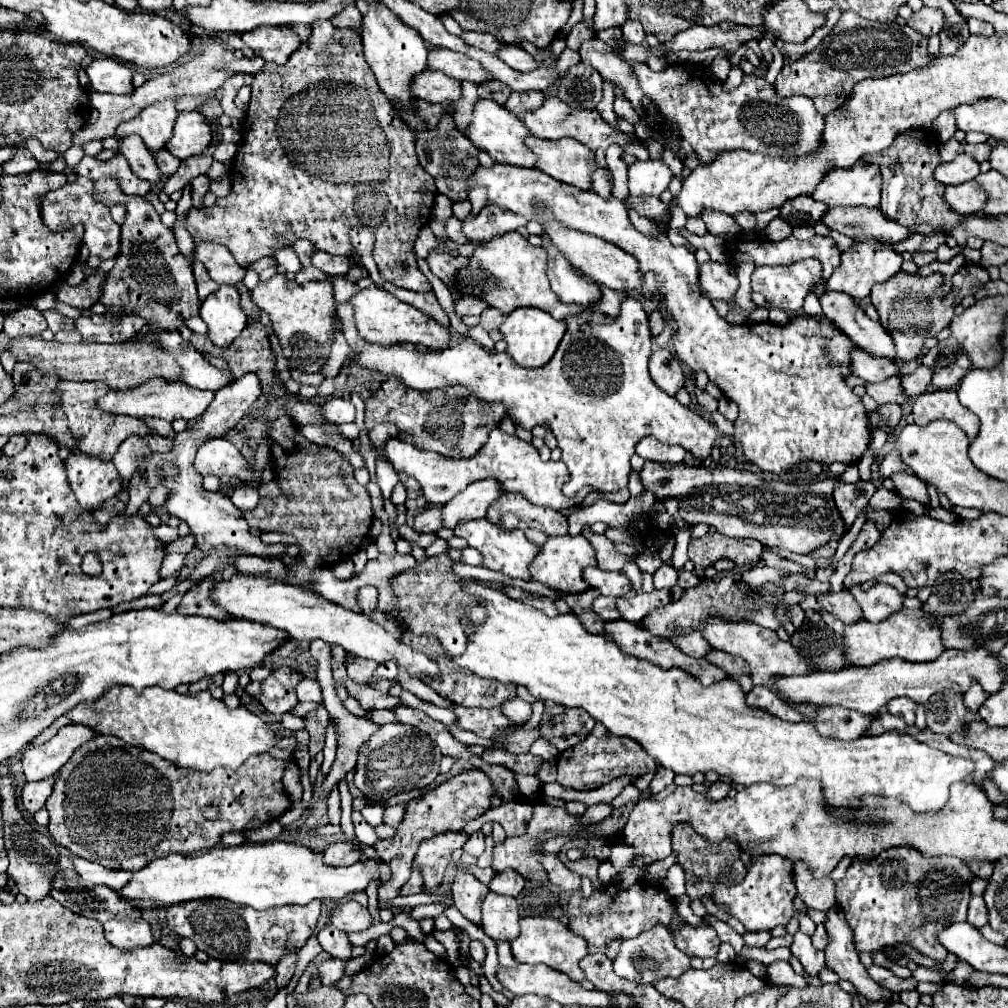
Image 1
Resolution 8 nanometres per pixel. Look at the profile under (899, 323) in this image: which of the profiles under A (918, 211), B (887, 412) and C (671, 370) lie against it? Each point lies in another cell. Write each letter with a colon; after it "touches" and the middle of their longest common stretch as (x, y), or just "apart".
A: apart
B: apart
C: apart

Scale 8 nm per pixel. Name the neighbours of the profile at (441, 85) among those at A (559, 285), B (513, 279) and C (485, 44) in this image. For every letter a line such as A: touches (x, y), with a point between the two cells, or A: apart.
A: apart
B: apart
C: apart

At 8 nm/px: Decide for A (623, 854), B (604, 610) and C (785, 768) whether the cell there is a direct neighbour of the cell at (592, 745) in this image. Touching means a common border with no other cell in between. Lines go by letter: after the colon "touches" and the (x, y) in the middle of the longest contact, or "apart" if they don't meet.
A: apart
B: apart
C: touches (631, 738)

